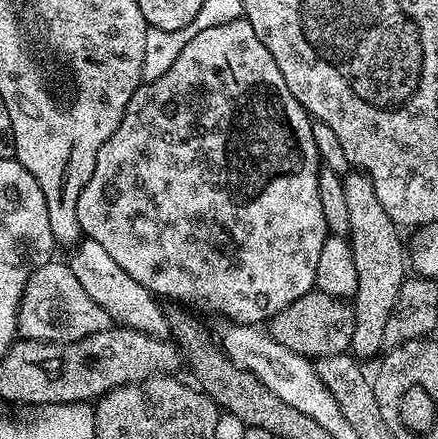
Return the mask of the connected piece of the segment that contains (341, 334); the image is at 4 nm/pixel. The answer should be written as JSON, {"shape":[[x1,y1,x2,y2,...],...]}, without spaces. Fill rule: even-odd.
{"shape":[[312,291,301,295,301,299,293,299,285,311,277,311,270,319,269,332,281,347,289,347,289,351,308,359,318,359,350,350,354,322,354,308,344,298]]}

